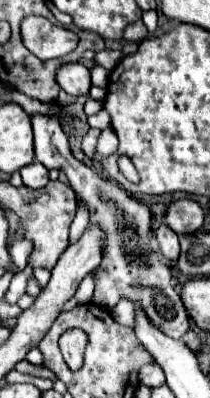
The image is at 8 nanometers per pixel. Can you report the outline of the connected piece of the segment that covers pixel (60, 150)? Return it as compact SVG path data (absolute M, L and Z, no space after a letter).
M31 116L33 132L35 132L35 158L45 168L55 168L65 172L71 188L77 198L85 200L91 212L91 222L97 222L105 230L105 254L101 266L97 268L95 294L93 302L103 308L113 308L121 296L127 296L133 302L139 302L151 322L163 330L171 338L183 338L189 332L189 314L185 306L171 286L171 270L159 262L159 254L151 250L149 244L149 228L151 228L151 212L145 204L137 202L117 184L101 178L89 166L79 162L71 150L67 134L61 122L53 116Z

